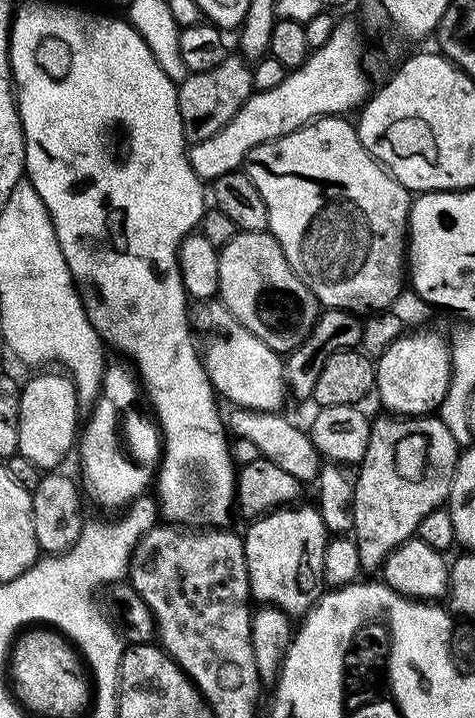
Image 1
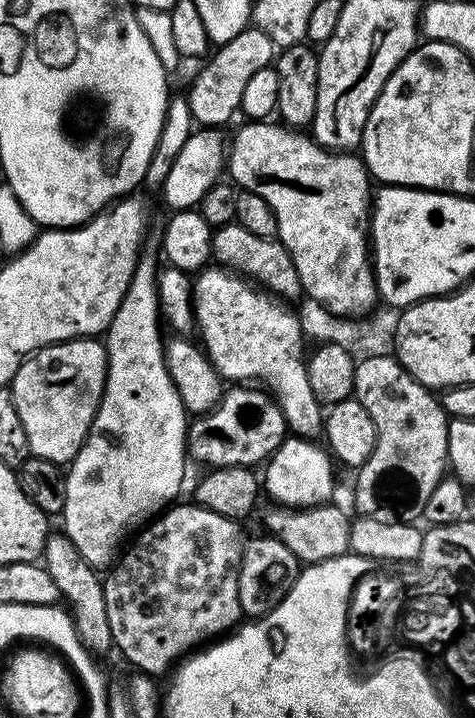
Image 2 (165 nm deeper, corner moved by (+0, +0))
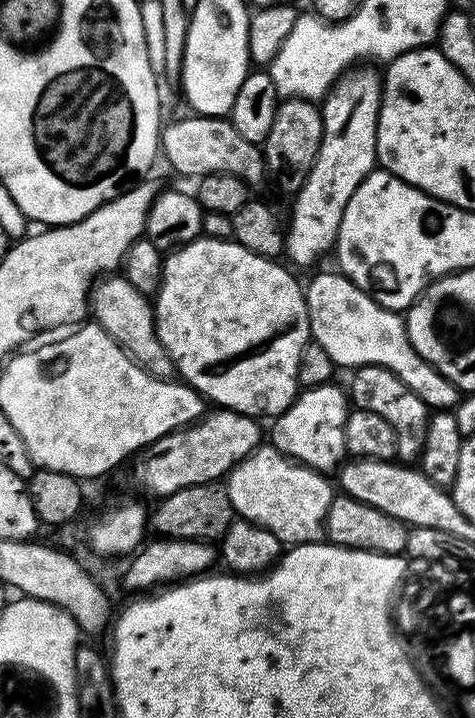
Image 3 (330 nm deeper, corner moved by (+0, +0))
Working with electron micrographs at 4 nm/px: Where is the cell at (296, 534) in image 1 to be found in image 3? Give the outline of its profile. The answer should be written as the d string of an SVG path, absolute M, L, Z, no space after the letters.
M334 383L305 387L293 403L271 421L271 447L277 448L288 459L306 468L315 468L321 474L331 473L331 468L339 469L346 456L344 427L350 411L350 396Z

